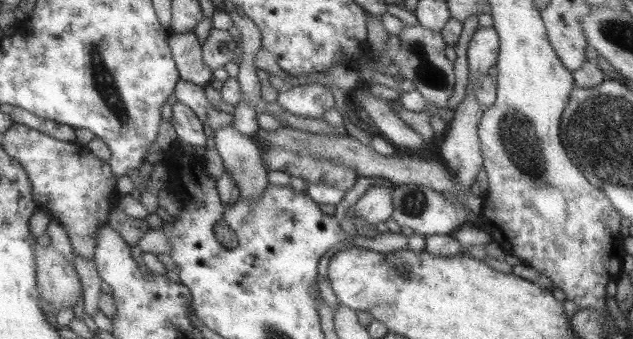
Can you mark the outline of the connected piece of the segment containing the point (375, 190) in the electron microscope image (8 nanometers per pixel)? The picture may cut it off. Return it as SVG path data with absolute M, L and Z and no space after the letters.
M369 186L350 210L353 210L356 216L360 216L360 220L366 220L370 225L386 221L392 215L392 188Z

